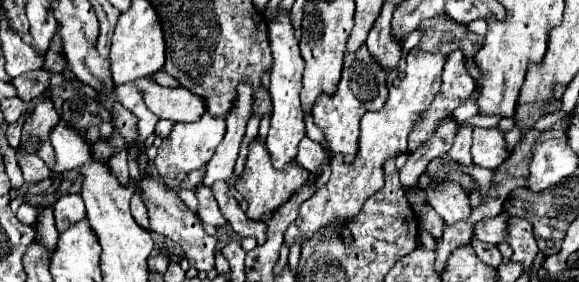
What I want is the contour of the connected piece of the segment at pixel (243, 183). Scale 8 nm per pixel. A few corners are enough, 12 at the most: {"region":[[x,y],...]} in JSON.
{"region":[[249,143],[235,189],[247,217],[277,211],[309,173],[275,169],[265,143]]}

